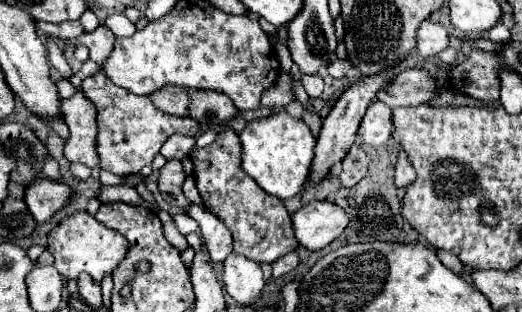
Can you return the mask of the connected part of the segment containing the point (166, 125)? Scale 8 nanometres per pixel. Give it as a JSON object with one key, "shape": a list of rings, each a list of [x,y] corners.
{"shape":[[[101,72],[83,80],[83,94],[97,108],[97,156],[99,166],[119,176],[137,174],[143,166],[153,162],[153,156],[159,152],[163,142],[179,132],[185,136],[195,136],[199,124],[189,116],[171,116],[159,112],[147,96],[135,96],[115,84],[111,84]]]}

